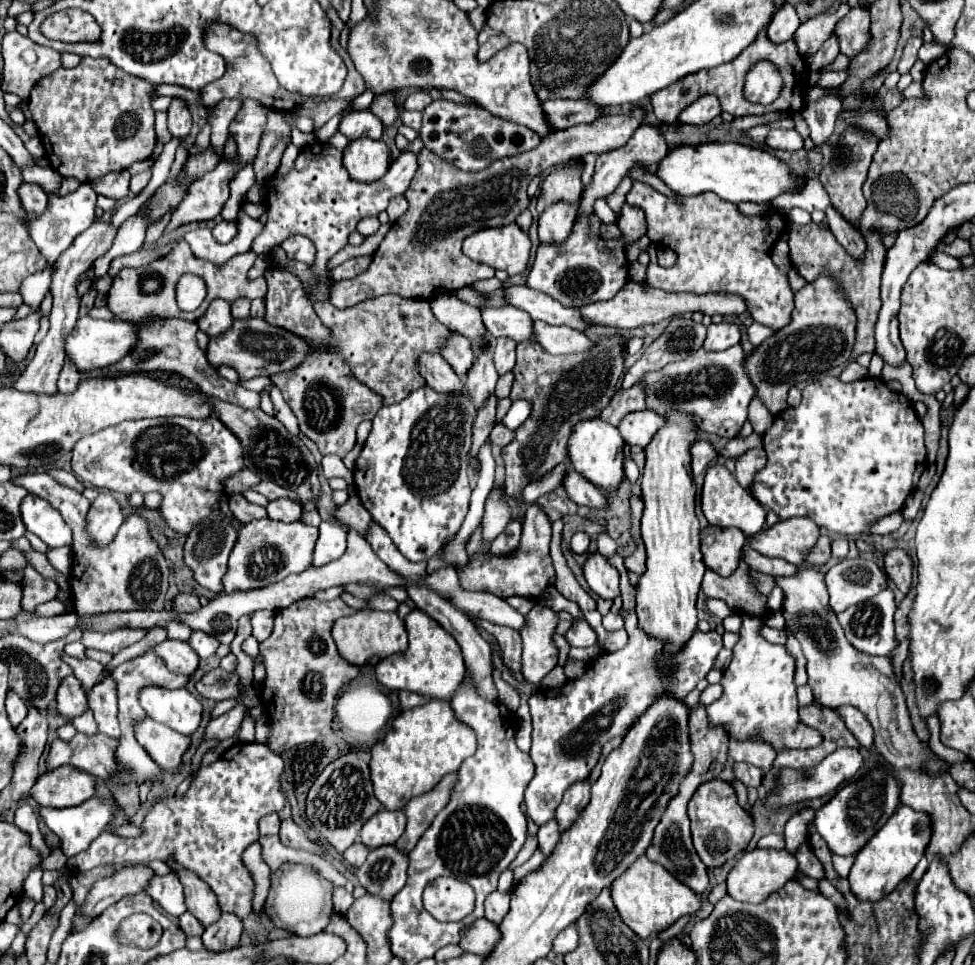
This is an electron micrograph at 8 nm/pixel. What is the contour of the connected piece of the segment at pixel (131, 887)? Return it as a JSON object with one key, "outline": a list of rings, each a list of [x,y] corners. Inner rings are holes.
{"outline":[[[146,865],[124,867],[116,871],[112,877],[100,879],[94,883],[82,911],[90,917],[100,915],[106,907],[114,905],[118,899],[126,895],[134,895],[138,891],[146,891],[146,883],[154,877],[154,871]]]}

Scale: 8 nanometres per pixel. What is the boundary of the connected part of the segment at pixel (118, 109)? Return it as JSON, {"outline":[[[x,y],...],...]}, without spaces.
{"outline":[[[84,57],[80,61],[78,67],[74,69],[58,69],[54,71],[52,75],[48,77],[42,77],[30,91],[30,101],[28,101],[28,107],[30,107],[30,113],[32,113],[32,121],[36,123],[38,127],[38,133],[40,133],[40,141],[46,149],[46,159],[50,163],[50,167],[54,171],[58,171],[62,177],[76,177],[80,179],[82,183],[90,183],[94,179],[94,175],[104,175],[104,173],[110,173],[110,171],[124,171],[128,169],[132,163],[136,161],[144,161],[152,155],[152,149],[156,145],[156,133],[154,133],[154,109],[150,107],[152,103],[152,85],[148,81],[142,81],[142,79],[136,79],[128,73],[124,73],[122,69],[114,67],[108,59],[90,59],[90,57]]]}

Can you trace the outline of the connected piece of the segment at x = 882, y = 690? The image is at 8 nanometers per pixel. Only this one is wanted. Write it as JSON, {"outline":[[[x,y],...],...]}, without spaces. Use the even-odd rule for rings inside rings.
{"outline":[[[800,569],[794,577],[776,577],[778,587],[784,589],[784,617],[792,627],[796,639],[802,645],[806,657],[808,685],[814,691],[816,703],[824,707],[852,705],[864,713],[874,729],[874,745],[878,753],[896,769],[906,767],[930,767],[930,771],[950,771],[952,765],[940,761],[928,743],[922,743],[912,729],[910,711],[906,705],[906,695],[900,683],[894,679],[892,663],[888,657],[872,657],[856,651],[836,619],[836,613],[830,611],[824,575],[814,569]]]}

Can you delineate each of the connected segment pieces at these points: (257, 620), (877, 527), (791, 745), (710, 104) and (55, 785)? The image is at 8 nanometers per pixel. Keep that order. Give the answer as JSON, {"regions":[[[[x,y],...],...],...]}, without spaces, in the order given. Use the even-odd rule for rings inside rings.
{"regions":[[[[256,611],[252,615],[252,635],[258,641],[264,641],[272,631],[272,621],[274,621],[274,613],[272,611]]],[[[898,511],[898,513],[892,513],[892,515],[888,515],[888,517],[882,517],[882,519],[878,519],[878,523],[872,523],[870,525],[870,531],[872,533],[876,533],[876,535],[888,535],[888,533],[892,533],[892,531],[896,531],[900,525],[902,525],[902,513]]],[[[742,615],[740,641],[732,649],[734,659],[730,667],[724,671],[724,677],[720,681],[724,687],[724,695],[712,705],[708,705],[710,725],[724,725],[730,737],[734,739],[750,739],[760,735],[776,751],[808,749],[820,745],[822,735],[798,719],[798,701],[794,687],[796,659],[786,651],[784,645],[772,645],[764,641],[758,635],[758,627],[760,627],[758,617]]],[[[702,95],[702,99],[696,99],[694,103],[690,103],[690,107],[686,107],[686,111],[680,113],[678,121],[702,125],[712,121],[720,113],[722,113],[722,105],[718,103],[718,99],[714,99],[714,95]]],[[[56,767],[38,775],[32,787],[32,799],[42,807],[72,807],[94,795],[94,779],[76,767]]]]}

